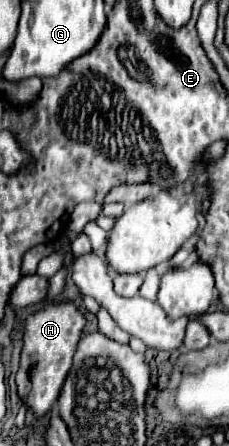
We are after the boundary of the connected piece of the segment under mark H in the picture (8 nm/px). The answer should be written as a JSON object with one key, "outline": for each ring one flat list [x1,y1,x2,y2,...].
{"outline":[[46,303,40,311,28,317,24,333,24,349,20,357,20,369,16,373,18,393,24,403,28,403,36,415,48,413,56,403,60,387,72,367,72,355,76,343,80,341,86,317,72,303]]}

